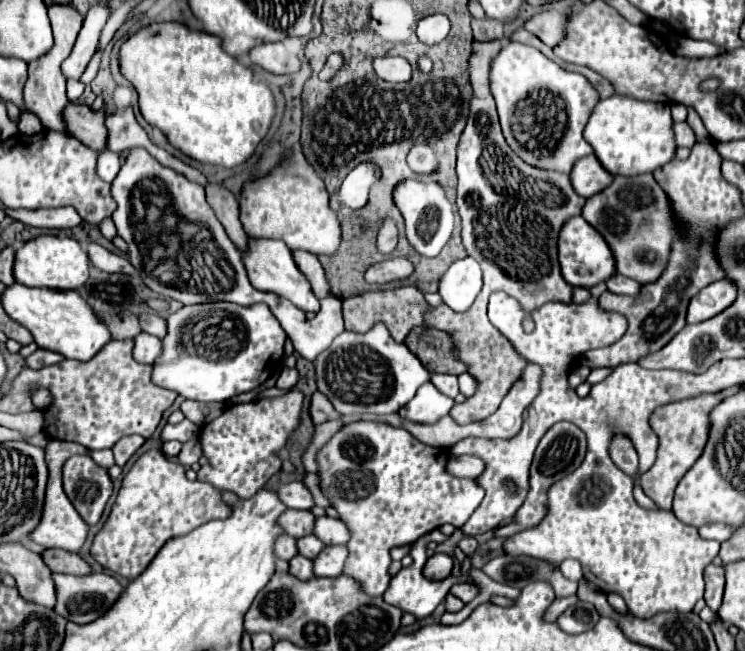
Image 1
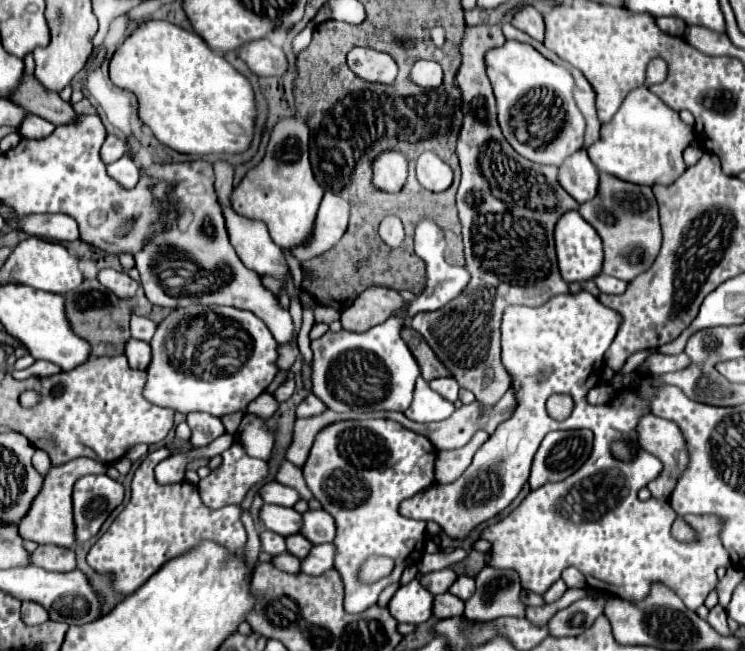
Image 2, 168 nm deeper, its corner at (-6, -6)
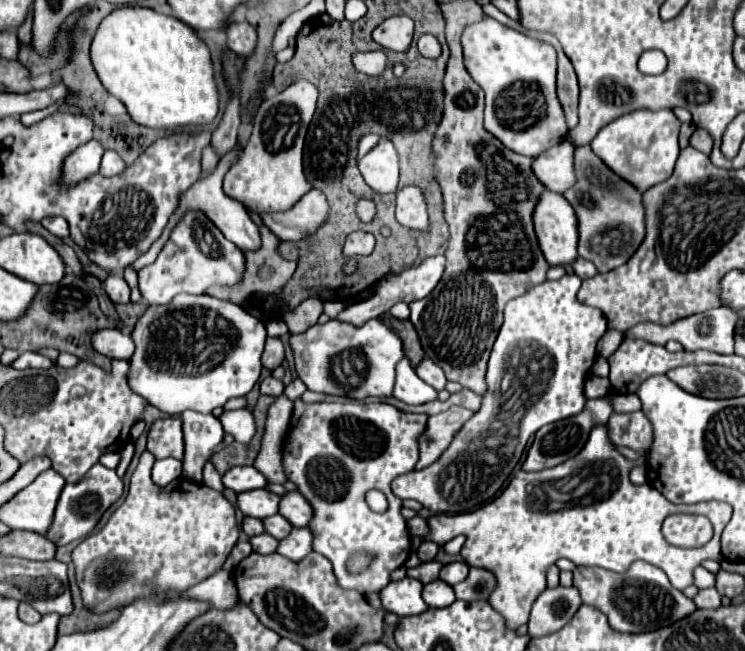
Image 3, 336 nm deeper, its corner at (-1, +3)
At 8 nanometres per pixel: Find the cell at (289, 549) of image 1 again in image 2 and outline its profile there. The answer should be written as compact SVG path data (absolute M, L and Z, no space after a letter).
M262 531L260 541L262 541L262 549L266 549L266 553L270 553L270 555L280 555L286 551L284 537L274 531Z

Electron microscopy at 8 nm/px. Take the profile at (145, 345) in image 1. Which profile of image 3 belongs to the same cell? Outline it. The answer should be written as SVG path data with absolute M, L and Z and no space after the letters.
M107 328L95 334L95 350L101 350L101 354L109 358L129 360L135 352L135 342L131 340L129 332L123 332L119 328Z

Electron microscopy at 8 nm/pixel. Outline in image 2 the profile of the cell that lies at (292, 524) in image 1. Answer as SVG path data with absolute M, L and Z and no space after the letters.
M262 505L260 509L260 521L266 529L280 533L282 537L294 535L302 527L302 515L296 513L294 509L286 507L276 507L276 505Z

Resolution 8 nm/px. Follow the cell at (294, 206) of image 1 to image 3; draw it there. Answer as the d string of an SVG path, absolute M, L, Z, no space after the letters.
M299 80L263 100L255 114L253 134L247 146L225 174L223 190L227 196L241 202L249 212L269 214L289 210L313 188L303 172L303 144L315 112L315 102L317 88L307 80Z

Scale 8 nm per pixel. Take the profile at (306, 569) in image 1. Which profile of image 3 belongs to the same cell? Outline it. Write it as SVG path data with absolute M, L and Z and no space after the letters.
M269 534L253 536L253 538L251 538L251 546L253 546L253 552L259 552L259 554L273 554L273 552L277 552L279 540L275 540L275 538L269 536Z

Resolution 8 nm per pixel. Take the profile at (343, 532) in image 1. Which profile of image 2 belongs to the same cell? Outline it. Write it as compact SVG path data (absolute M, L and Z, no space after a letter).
M308 509L306 513L302 513L304 519L304 527L300 529L300 533L312 541L314 545L318 543L330 543L336 537L336 525L332 515L328 515L322 509Z

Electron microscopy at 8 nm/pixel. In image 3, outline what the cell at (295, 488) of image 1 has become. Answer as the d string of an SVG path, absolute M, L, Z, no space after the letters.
M237 466L231 468L223 476L225 488L231 488L235 492L247 492L247 490L257 490L257 488L267 488L267 478L253 466Z

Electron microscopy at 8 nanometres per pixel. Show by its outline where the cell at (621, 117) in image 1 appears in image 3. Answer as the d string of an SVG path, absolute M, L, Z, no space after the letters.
M635 110L603 126L589 146L615 174L645 192L651 186L665 182L673 174L679 156L679 128L681 122L671 110Z

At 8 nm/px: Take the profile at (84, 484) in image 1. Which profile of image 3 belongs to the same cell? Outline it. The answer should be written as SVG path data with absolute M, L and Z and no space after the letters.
M95 464L79 482L65 484L61 498L59 498L59 504L57 504L57 510L55 510L51 530L47 532L47 538L51 538L51 542L55 542L57 546L65 546L73 540L85 538L95 528L95 524L99 522L103 512L121 494L123 494L123 480L115 474L115 470L109 470L103 464Z

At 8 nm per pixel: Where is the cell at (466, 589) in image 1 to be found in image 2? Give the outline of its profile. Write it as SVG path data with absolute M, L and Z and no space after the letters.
M460 575L460 577L456 579L456 583L450 587L450 593L452 593L452 595L456 595L456 597L460 597L462 601L470 599L470 597L472 597L472 593L474 593L474 577Z

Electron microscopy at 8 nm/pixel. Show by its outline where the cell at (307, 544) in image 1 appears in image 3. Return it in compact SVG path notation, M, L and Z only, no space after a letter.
M275 514L275 516L271 516L271 518L265 518L263 524L265 524L267 534L271 534L271 536L277 538L277 540L283 540L283 538L289 536L289 532L293 530L293 526L291 526L281 514Z

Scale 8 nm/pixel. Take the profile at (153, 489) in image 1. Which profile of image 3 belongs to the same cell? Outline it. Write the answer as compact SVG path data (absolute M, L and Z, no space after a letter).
M145 450L131 476L125 502L101 532L85 538L72 551L81 596L91 612L107 612L159 590L187 590L217 572L237 544L235 508L221 492L189 478L161 488L151 480L153 462L155 456Z

